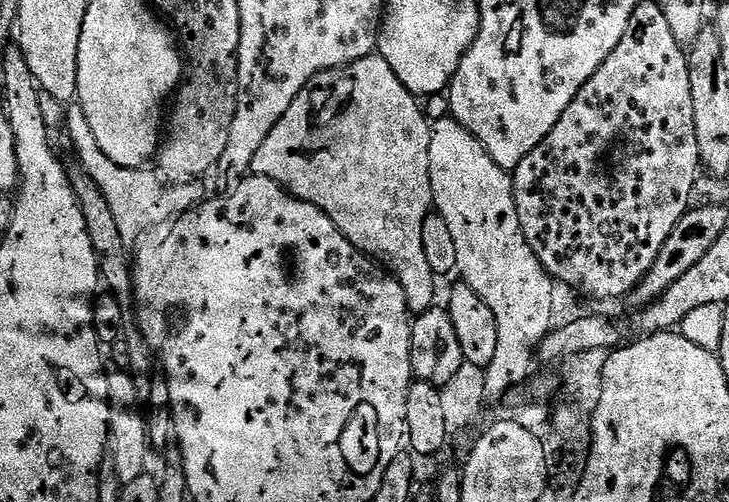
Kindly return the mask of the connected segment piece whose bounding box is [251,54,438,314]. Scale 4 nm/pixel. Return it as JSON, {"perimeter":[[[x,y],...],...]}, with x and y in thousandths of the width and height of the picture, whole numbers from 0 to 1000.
{"perimeter":[[[512,108],[488,120],[472,135],[455,135],[450,143],[439,143],[424,163],[420,187],[412,189],[399,219],[385,235],[376,259],[359,283],[354,307],[348,315],[344,341],[353,351],[364,351],[376,363],[381,363],[394,382],[407,390],[410,398],[425,402],[436,410],[464,450],[464,458],[475,476],[501,510],[509,510],[520,522],[531,540],[536,542],[551,570],[551,578],[560,596],[560,620],[565,625],[575,625],[587,620],[599,604],[598,564],[601,552],[593,540],[588,518],[584,514],[584,490],[579,482],[579,458],[587,444],[590,424],[594,420],[593,365],[590,363],[590,267],[593,247],[583,231],[583,217],[578,201],[561,183],[556,167],[549,161],[546,147],[535,139],[535,124],[529,124],[520,108]]]}

